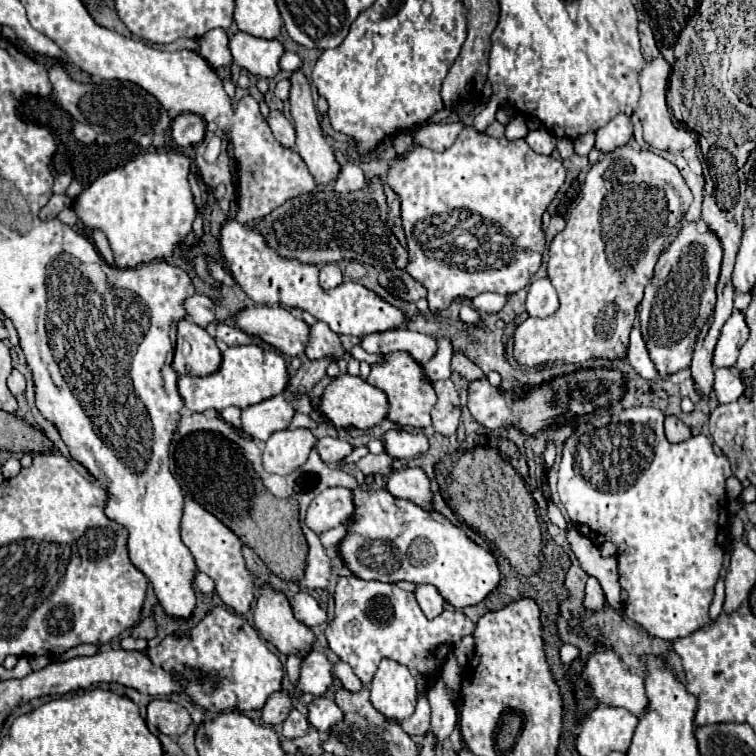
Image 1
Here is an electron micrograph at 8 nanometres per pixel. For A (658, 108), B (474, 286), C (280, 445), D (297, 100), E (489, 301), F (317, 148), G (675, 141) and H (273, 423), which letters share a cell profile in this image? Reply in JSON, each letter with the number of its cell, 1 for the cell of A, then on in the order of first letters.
{"A":1,"B":2,"C":3,"D":4,"E":5,"F":4,"G":1,"H":6}

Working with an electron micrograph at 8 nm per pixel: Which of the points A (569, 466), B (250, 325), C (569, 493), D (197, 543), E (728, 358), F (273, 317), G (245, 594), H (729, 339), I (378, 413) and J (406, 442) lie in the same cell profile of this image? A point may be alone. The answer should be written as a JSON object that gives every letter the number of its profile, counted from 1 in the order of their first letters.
{"A":1,"B":2,"C":1,"D":3,"E":4,"F":2,"G":3,"H":4,"I":5,"J":6}

